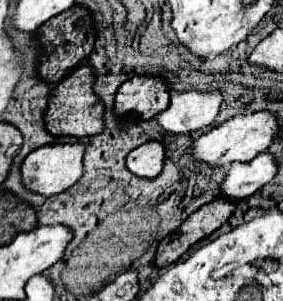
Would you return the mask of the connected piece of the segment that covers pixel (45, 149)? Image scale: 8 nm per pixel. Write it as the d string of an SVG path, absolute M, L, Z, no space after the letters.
M47 144L33 150L23 166L23 184L43 196L55 196L83 174L85 144Z

